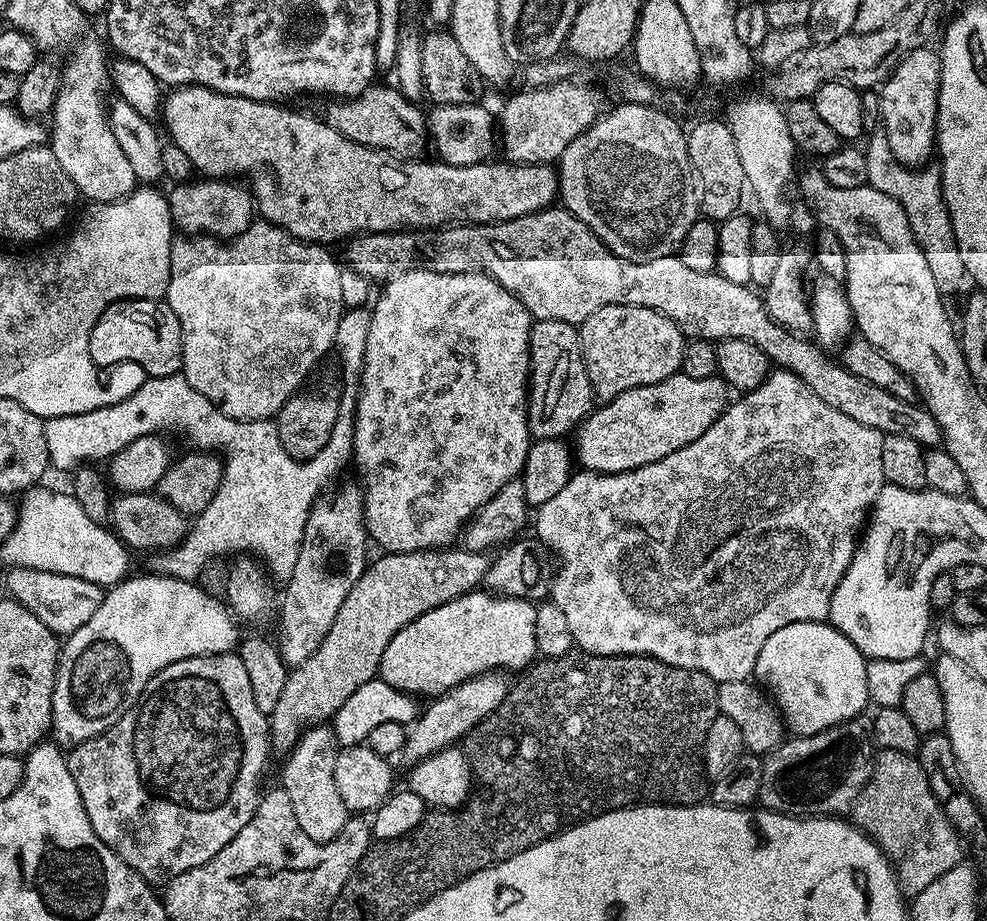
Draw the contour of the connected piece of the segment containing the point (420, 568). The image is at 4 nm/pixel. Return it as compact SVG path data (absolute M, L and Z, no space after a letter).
M449 546L421 552L390 552L380 554L377 560L375 557L365 567L362 578L354 582L350 594L346 594L346 602L342 602L338 615L334 617L334 626L330 626L326 638L322 638L322 646L318 646L318 650L314 650L314 654L310 654L306 662L295 665L289 671L286 686L278 698L278 706L274 706L270 714L271 747L275 751L277 748L280 754L287 754L292 751L306 726L331 721L346 702L346 698L350 698L350 694L358 690L358 686L366 686L366 682L377 679L382 654L386 654L386 646L390 646L390 638L394 638L398 630L402 630L422 614L468 592L475 592L483 585L490 563L488 555L487 551L473 550L467 546Z

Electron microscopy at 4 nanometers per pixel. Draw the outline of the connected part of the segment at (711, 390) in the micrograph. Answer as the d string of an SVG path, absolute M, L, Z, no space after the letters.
M677 374L657 384L631 388L618 394L618 398L601 403L576 429L575 459L581 469L590 472L625 472L638 466L646 466L650 462L658 462L666 458L666 454L674 454L674 450L706 434L706 430L723 414L729 403L730 389L719 375L710 378L686 378Z

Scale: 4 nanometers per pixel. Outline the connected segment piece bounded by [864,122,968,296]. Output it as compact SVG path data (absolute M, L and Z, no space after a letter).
M878 122L869 131L864 149L866 158L867 185L898 201L906 212L910 230L929 263L930 274L937 283L938 290L943 296L958 291L967 279L965 263L960 258L957 239L954 238L953 222L949 216L941 194L941 168L939 163L930 162L915 168L904 165L891 153L890 142L887 141L886 126Z

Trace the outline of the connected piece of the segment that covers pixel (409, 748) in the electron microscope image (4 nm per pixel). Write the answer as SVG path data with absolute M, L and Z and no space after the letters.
M503 671L479 672L476 676L471 676L466 682L448 689L442 695L435 697L428 709L421 711L411 724L407 725L408 733L402 753L402 760L408 766L417 764L425 756L434 754L443 748L450 748L459 745L467 737L469 732L478 726L502 702L508 697L510 691L510 680L507 680Z

